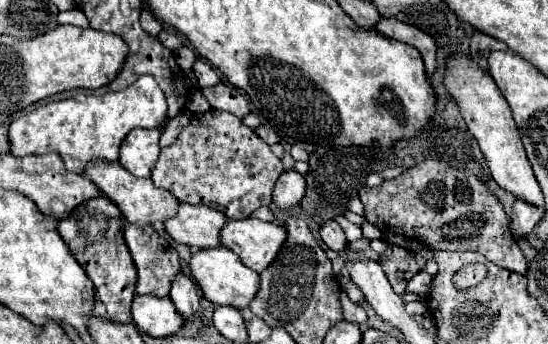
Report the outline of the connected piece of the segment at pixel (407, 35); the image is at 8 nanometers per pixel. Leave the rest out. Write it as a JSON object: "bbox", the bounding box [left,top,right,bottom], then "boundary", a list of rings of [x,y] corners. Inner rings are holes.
{"bbox":[375,19,437,77],"boundary":[[[379,19],[379,23],[375,25],[375,29],[383,35],[383,37],[391,37],[395,41],[401,41],[401,43],[407,43],[411,47],[415,47],[423,61],[425,61],[425,67],[427,67],[427,75],[431,77],[431,73],[435,71],[435,51],[437,51],[437,45],[435,41],[423,33],[421,29],[413,27],[413,25],[407,25],[403,21],[397,21],[397,19]]]}

